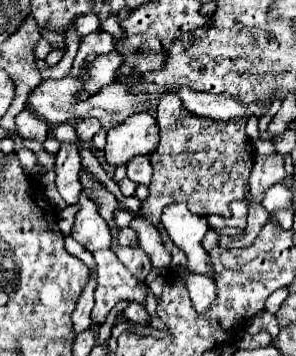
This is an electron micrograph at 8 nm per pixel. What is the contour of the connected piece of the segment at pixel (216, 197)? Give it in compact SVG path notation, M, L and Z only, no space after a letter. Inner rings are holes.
M164 92L158 102L156 120L158 120L158 128L160 128L160 144L158 144L156 152L150 156L154 174L152 174L152 182L150 182L150 194L144 200L144 208L142 208L146 220L150 220L152 224L160 224L162 208L172 202L186 202L190 212L196 216L210 216L210 214L230 216L230 208L228 208L230 202L242 200L248 196L248 178L250 178L250 170L252 170L254 156L256 156L254 144L250 146L250 140L244 132L246 118L236 118L236 120L228 120L228 122L202 118L202 116L188 112L182 106L182 100L178 94Z

